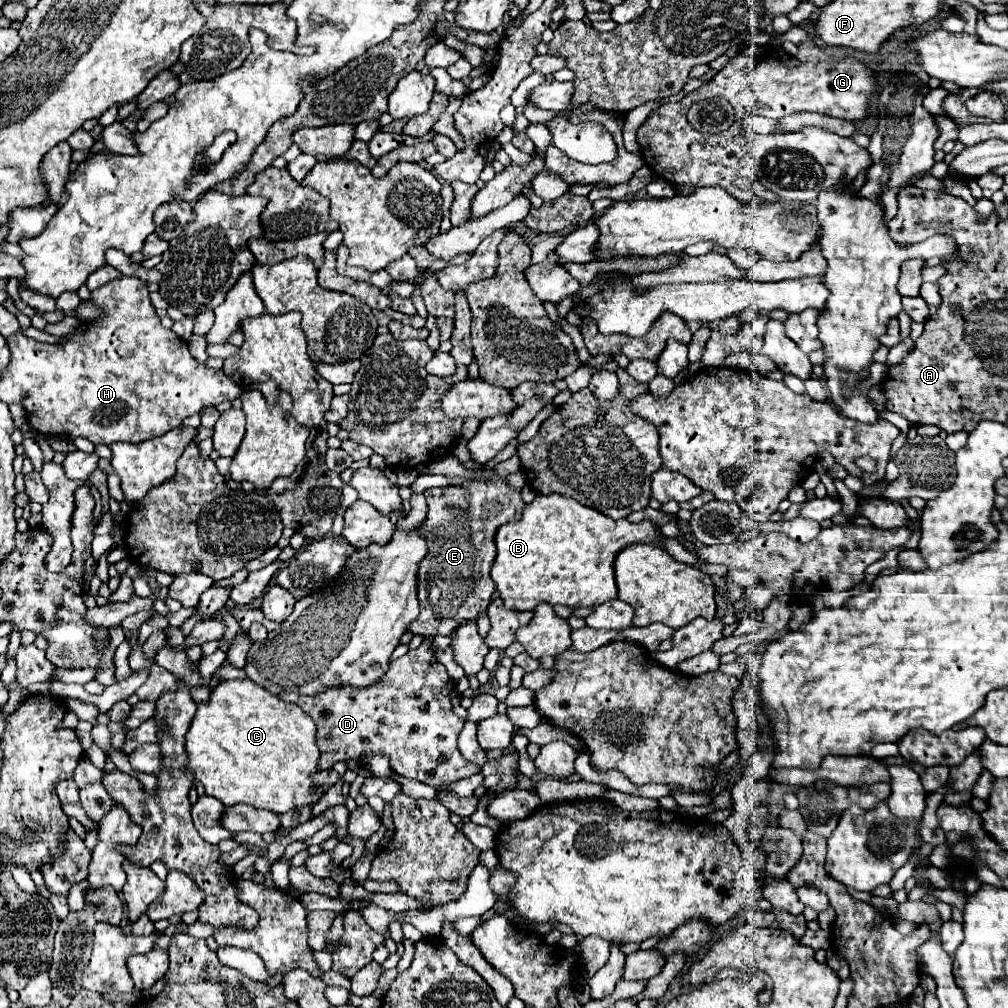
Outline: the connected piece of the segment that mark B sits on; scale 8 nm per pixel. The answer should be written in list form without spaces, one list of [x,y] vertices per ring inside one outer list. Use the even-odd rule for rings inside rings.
[[[537,495],[529,505],[525,505],[523,517],[519,521],[505,523],[497,529],[495,535],[497,557],[491,567],[491,579],[495,581],[497,591],[507,609],[531,611],[539,601],[547,601],[551,605],[567,605],[571,609],[601,605],[617,597],[613,559],[623,547],[637,541],[661,545],[657,527],[651,521],[641,523],[629,523],[627,519],[615,521],[563,495]]]

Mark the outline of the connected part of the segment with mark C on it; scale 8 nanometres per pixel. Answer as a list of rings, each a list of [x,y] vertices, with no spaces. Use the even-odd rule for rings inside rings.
[[[249,679],[221,681],[211,689],[211,697],[197,705],[197,713],[185,735],[187,771],[193,773],[195,781],[205,785],[205,793],[217,797],[225,805],[247,803],[257,809],[269,809],[285,813],[301,805],[315,803],[321,793],[311,793],[309,775],[317,771],[317,741],[313,719],[293,703],[281,701],[279,695],[255,685]]]

